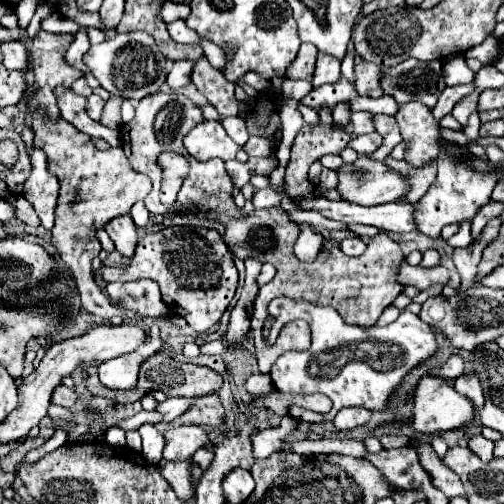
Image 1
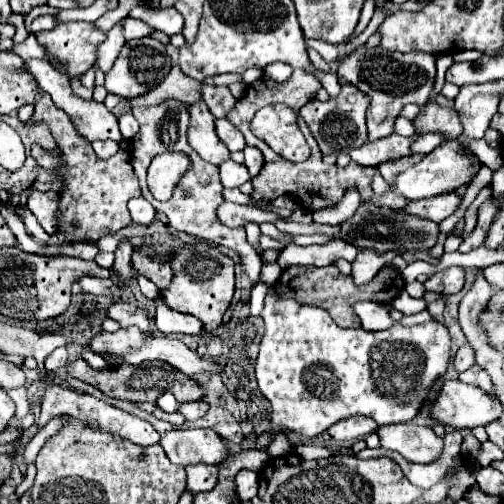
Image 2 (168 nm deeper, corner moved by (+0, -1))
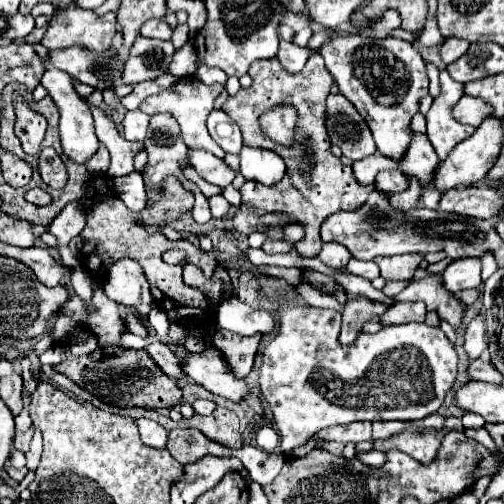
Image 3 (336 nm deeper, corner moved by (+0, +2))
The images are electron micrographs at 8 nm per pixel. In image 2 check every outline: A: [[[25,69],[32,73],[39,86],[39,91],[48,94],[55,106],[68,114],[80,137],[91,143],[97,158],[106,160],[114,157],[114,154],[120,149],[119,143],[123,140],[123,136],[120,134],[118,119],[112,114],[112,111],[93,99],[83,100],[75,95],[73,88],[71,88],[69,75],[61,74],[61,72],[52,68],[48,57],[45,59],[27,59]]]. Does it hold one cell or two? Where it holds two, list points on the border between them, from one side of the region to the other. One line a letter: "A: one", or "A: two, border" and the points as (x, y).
A: two, border (90, 142), (95, 139), (111, 139), (119, 142)

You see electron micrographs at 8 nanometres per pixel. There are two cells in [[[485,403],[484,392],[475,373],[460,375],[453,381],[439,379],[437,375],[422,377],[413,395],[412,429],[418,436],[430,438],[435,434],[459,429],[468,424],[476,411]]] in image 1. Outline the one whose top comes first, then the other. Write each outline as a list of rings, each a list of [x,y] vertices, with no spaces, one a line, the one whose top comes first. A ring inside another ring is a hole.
[[[471,372],[468,375],[460,375],[460,377],[452,381],[452,384],[459,395],[471,401],[474,410],[477,412],[481,410],[485,403],[485,398],[479,378],[476,378],[475,373]]]
[[[437,375],[422,377],[413,395],[412,429],[418,436],[430,438],[435,434],[459,429],[475,417],[476,410],[470,400],[455,391],[452,381],[439,379]]]

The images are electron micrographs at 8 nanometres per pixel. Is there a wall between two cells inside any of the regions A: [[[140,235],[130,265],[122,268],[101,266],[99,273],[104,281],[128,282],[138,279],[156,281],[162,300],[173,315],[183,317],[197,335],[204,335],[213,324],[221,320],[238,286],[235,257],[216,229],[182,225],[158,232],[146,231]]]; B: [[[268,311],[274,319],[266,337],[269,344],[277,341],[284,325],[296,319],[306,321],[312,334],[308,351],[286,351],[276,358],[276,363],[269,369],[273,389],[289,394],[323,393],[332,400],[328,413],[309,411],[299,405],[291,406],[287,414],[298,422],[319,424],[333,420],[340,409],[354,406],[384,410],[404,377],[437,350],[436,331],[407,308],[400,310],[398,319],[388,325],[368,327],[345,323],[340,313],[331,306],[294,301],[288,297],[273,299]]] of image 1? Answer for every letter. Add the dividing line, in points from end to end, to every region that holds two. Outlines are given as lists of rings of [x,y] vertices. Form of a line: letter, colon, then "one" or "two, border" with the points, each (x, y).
A: one
B: one

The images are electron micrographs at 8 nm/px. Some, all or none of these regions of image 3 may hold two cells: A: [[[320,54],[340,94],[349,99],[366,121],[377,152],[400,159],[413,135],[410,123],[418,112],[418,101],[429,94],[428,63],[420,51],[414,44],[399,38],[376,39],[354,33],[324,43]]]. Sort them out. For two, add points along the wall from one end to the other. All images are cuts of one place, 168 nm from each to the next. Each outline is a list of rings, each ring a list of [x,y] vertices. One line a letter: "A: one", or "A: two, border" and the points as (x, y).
A: one

